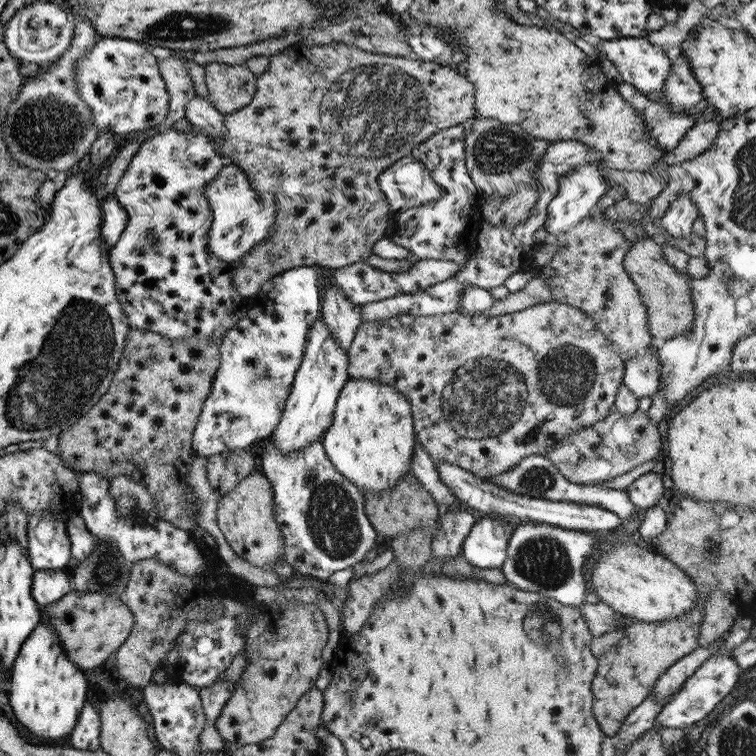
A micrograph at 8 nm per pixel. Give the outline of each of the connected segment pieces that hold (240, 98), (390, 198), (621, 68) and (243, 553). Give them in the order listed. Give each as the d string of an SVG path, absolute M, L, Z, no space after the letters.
M203 65L208 101L220 113L232 113L247 106L256 94L256 77L243 65Z
M410 154L399 158L392 166L379 173L377 185L387 201L387 216L391 220L397 213L435 201L443 191L429 176L426 166L417 162Z
M644 37L627 38L607 41L592 40L596 54L603 54L605 60L609 60L615 66L622 82L629 83L641 94L658 98L663 87L664 78L669 73L671 60L669 60L655 44L649 44Z
M255 469L217 503L215 522L223 538L240 559L256 567L271 568L273 561L283 556L283 538L272 512L272 498L269 481L259 469Z

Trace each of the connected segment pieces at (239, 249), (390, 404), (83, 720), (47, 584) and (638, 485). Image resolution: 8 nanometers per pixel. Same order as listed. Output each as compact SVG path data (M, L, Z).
M225 162L217 175L203 187L203 196L209 202L213 212L211 228L207 230L205 250L207 254L223 260L233 262L239 260L243 253L253 245L257 245L273 225L275 208L269 200L261 198L251 187L244 173L234 165Z
M348 378L337 396L333 420L320 444L333 468L351 484L355 484L361 493L377 494L381 490L391 490L401 476L410 472L411 454L413 454L413 447L416 446L409 404L392 387L382 383Z
M83 702L77 722L69 736L69 746L77 750L97 750L99 748L100 722L98 711L91 706L91 702Z
M39 570L34 572L30 586L31 598L42 608L59 600L71 588L69 573L63 570Z
M651 470L647 473L637 476L627 489L629 501L636 509L651 509L655 507L664 492L659 470Z

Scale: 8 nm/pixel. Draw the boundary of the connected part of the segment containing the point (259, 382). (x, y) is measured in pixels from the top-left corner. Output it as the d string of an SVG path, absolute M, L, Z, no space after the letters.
M292 266L261 283L256 294L247 299L243 317L227 330L219 342L219 367L192 435L191 447L195 455L208 457L234 449L249 452L251 445L261 439L268 439L279 421L295 372L303 360L307 332L313 320L319 317L321 284L325 282L325 278L329 278L326 269L317 266Z

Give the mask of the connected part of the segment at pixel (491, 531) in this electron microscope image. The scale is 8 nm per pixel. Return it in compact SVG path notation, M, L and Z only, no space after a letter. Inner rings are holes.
M481 516L465 536L461 554L477 568L499 568L506 557L506 546L515 524L495 516Z

